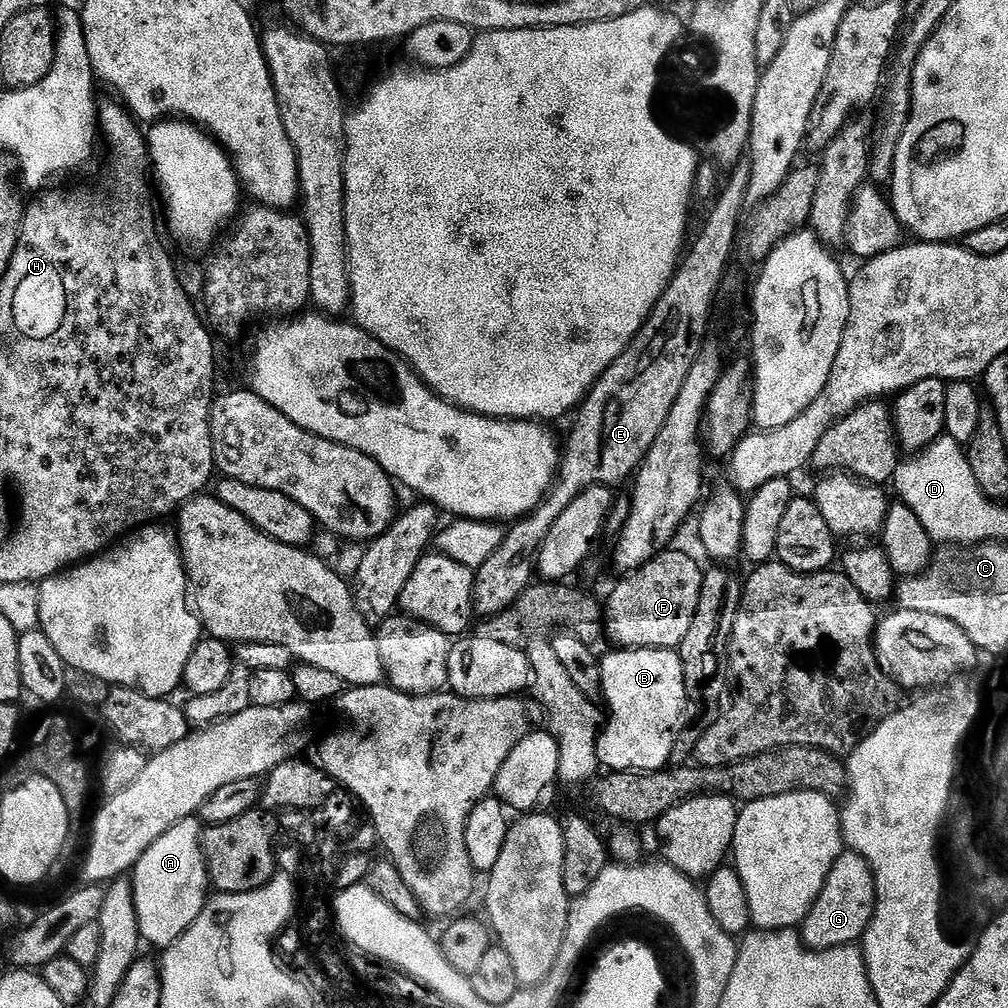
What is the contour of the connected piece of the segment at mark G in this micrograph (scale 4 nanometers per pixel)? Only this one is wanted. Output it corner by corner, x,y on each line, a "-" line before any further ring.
851,850
841,851
834,862
822,894
809,910
802,925
802,940
813,950
826,948
846,948
863,941
864,931
870,926
876,909
876,874
866,858

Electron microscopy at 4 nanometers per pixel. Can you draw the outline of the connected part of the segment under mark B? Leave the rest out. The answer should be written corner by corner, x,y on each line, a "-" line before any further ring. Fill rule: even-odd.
670,648
612,650
600,664
600,684
604,687
605,702
612,707
612,721
602,728
602,738
596,742
596,753
601,765
613,772
642,773
667,769
676,736
686,724
684,711
690,708
678,652

